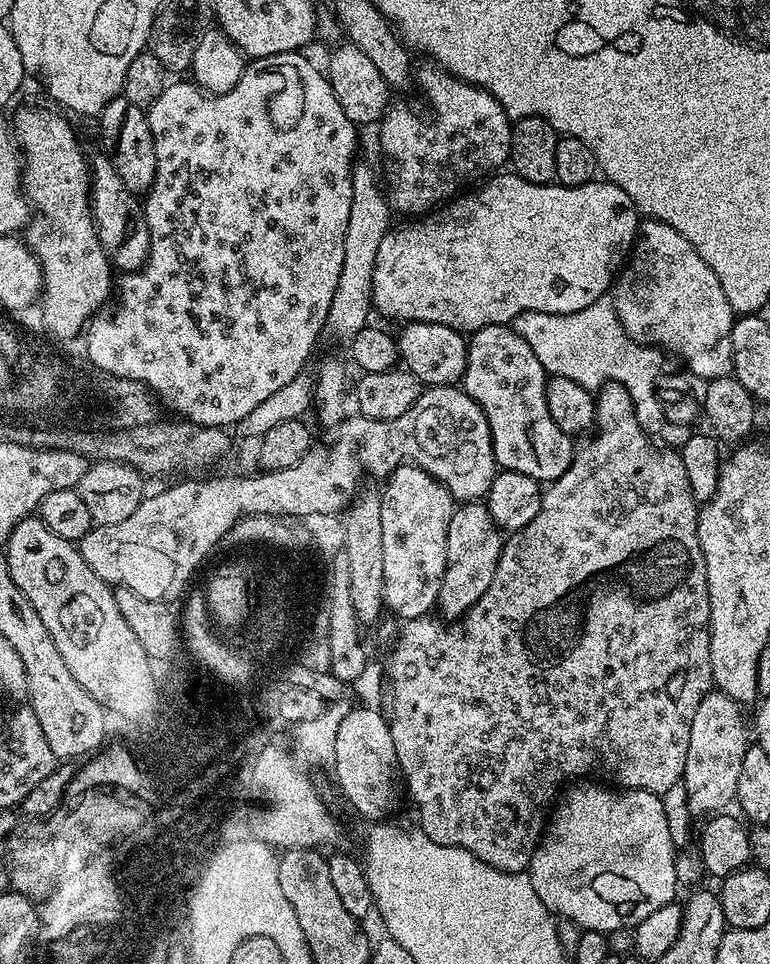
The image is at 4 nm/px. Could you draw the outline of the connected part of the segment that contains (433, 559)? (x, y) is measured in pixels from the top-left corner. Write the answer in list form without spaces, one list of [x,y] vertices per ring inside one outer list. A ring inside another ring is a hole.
[[[415,466],[397,468],[379,493],[382,518],[382,574],[387,611],[401,621],[428,616],[436,608],[446,566],[446,530],[454,511],[452,495]]]

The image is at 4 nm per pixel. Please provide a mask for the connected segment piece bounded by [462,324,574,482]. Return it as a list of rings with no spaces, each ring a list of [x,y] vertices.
[[[487,324],[471,333],[467,341],[468,361],[462,377],[464,393],[476,401],[476,405],[488,413],[488,425],[492,435],[492,449],[497,465],[505,472],[526,474],[541,482],[558,479],[572,461],[574,451],[573,437],[567,436],[550,418],[550,410],[546,406],[546,373],[542,362],[530,350],[530,346],[516,333],[515,327],[506,324]]]

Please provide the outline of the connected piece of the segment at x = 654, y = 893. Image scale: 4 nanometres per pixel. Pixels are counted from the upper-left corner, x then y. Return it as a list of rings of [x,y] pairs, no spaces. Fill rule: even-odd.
[[[592,784],[572,788],[568,793],[565,791],[559,797],[547,821],[546,831],[541,835],[536,852],[532,855],[530,875],[538,898],[548,907],[549,912],[572,920],[581,930],[593,927],[592,908],[596,912],[608,911],[609,929],[631,929],[638,922],[650,918],[654,910],[664,908],[677,899],[678,852],[672,849],[674,837],[670,834],[670,826],[666,826],[663,799],[657,793],[643,792],[637,788],[612,791],[616,792],[595,788]]]

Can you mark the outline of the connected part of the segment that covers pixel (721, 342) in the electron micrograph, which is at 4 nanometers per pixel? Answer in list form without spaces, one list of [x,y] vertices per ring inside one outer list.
[[[651,218],[645,219],[639,225],[636,243],[633,244],[622,271],[615,277],[615,292],[616,317],[622,330],[626,330],[631,340],[655,346],[660,350],[669,348],[670,351],[677,352],[684,359],[685,366],[694,375],[704,376],[705,381],[715,380],[717,376],[726,376],[731,373],[730,334],[734,319],[732,307],[726,294],[720,289],[714,270],[710,270],[710,266],[702,262],[698,250],[694,250],[694,246],[690,246],[690,242],[686,242],[686,238],[682,238],[682,234],[674,230],[674,226]]]

